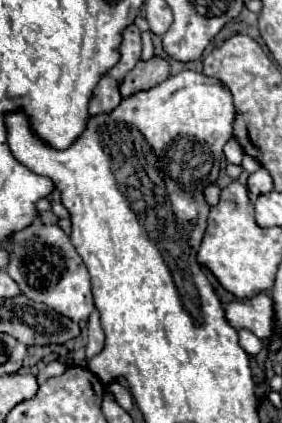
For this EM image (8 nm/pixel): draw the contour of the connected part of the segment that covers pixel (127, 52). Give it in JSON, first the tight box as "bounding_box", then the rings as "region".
{"bounding_box":[110,24,142,82],"region":[[[130,24],[128,28],[124,28],[122,32],[122,42],[118,46],[118,54],[120,60],[118,64],[110,70],[110,76],[116,78],[118,82],[122,82],[124,72],[130,72],[136,64],[136,60],[140,60],[140,52],[142,52],[142,42],[140,42],[140,30],[136,24]]]}

